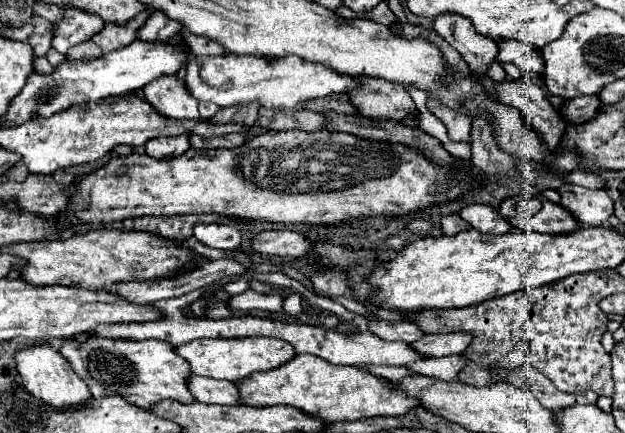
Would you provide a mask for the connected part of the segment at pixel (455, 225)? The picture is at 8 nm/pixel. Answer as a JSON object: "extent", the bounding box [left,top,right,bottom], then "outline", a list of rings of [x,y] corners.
{"extent":[442,214,468,234],"outline":[[[448,214],[442,218],[442,232],[444,234],[458,234],[462,230],[468,230],[468,224],[458,218],[458,214]]]}

